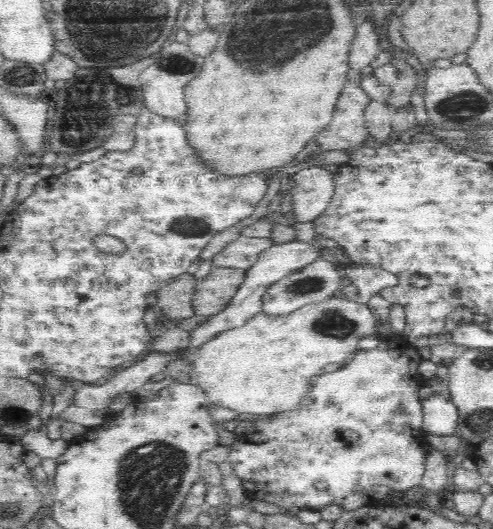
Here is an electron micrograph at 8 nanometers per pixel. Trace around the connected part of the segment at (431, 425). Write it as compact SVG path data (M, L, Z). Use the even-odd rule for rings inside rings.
M448 392L433 393L422 401L423 421L417 427L438 437L453 435L459 425L459 411Z

